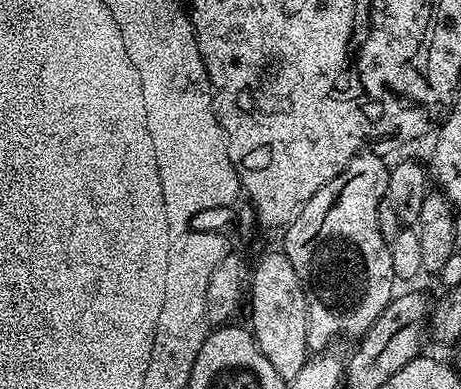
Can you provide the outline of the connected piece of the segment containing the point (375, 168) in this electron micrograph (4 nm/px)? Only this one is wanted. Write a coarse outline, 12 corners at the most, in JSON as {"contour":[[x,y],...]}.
{"contour":[[355,156],[284,228],[309,350],[393,300],[389,167]]}

